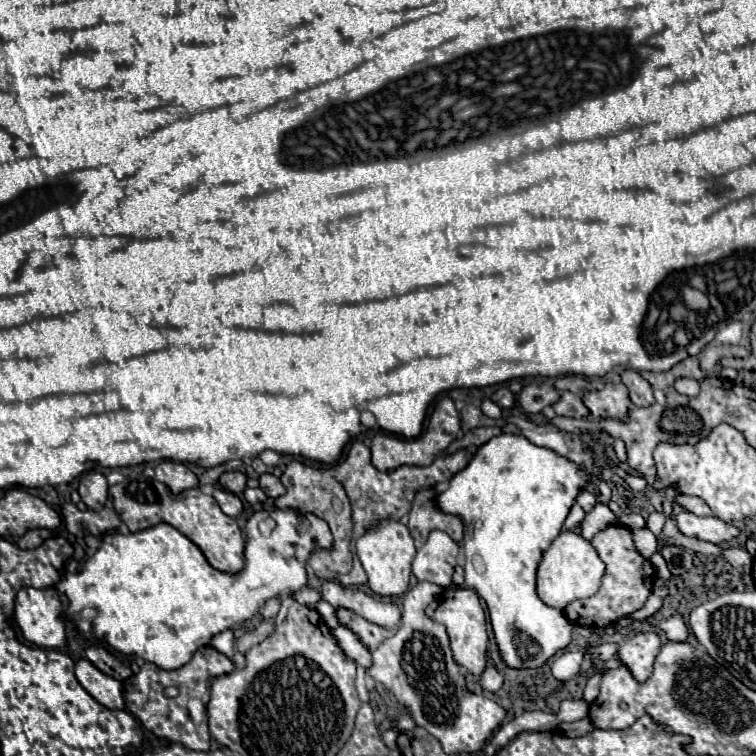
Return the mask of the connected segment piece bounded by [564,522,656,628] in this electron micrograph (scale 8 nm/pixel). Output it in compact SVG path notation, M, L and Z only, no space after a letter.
M618 522L600 530L592 538L592 546L596 548L598 556L606 564L606 574L602 578L602 586L594 596L584 598L584 600L574 600L572 604L568 604L564 608L564 614L572 624L590 626L590 628L606 628L608 624L614 624L622 616L634 614L636 610L640 610L646 604L646 600L652 592L656 568L652 566L652 562L648 558L644 558L636 550L634 540L632 540L632 530Z

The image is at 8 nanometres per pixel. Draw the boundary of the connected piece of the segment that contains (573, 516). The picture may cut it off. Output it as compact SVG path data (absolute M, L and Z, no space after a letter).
M574 504L572 510L570 510L570 514L568 514L568 518L566 518L566 522L564 522L564 526L566 526L568 530L576 530L576 528L580 528L584 516L586 516L586 512L584 512L578 504Z

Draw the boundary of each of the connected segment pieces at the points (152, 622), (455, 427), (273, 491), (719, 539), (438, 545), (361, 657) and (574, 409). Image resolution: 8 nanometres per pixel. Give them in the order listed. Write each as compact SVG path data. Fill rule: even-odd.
M272 508L254 512L246 522L246 570L236 574L220 572L212 568L202 550L180 534L170 524L156 524L134 534L106 534L98 552L86 562L78 574L68 574L58 588L68 596L70 608L66 615L74 620L74 628L86 638L104 640L108 646L122 654L134 654L146 662L156 664L162 670L176 670L184 666L192 654L210 642L212 636L250 620L270 600L284 594L296 594L308 584L306 564L314 550L332 547L333 536L327 523L310 514L292 508ZM262 518L272 518L274 528L270 534L262 534Z
M442 398L430 420L428 420L428 426L426 430L418 436L418 438L412 438L412 440L406 440L406 438L398 438L398 436L390 436L390 434L376 434L372 438L372 444L370 444L370 450L372 450L372 464L374 468L378 470L394 470L398 466L404 466L404 464L416 464L416 466L426 466L430 464L450 442L456 440L456 434L460 432L460 418L458 418L458 410L454 408L454 402L450 398Z
M262 474L260 476L260 488L266 492L266 496L270 498L278 498L286 492L286 488L282 486L282 482L274 476L274 474Z
M680 512L676 516L676 524L684 536L694 536L714 544L726 544L740 534L740 530L728 522L718 518L702 518L692 512Z
M432 532L428 540L418 548L412 562L412 574L420 582L432 582L442 588L452 584L454 558L458 554L458 544L446 532Z
M338 624L332 630L332 634L336 636L336 640L338 640L340 648L346 652L346 656L350 656L358 666L362 666L366 670L372 666L372 652L360 642L360 638L348 626Z
M562 392L560 400L558 400L556 404L552 404L552 408L554 408L554 412L556 412L558 416L584 418L584 416L588 416L588 414L590 414L590 412L588 412L588 408L584 406L582 398L580 398L580 396L576 396L576 394L572 394L572 392Z

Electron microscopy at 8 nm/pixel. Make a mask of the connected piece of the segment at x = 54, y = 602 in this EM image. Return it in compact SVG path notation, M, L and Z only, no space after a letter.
M22 588L16 596L14 620L28 642L42 648L66 646L66 622L54 588Z

